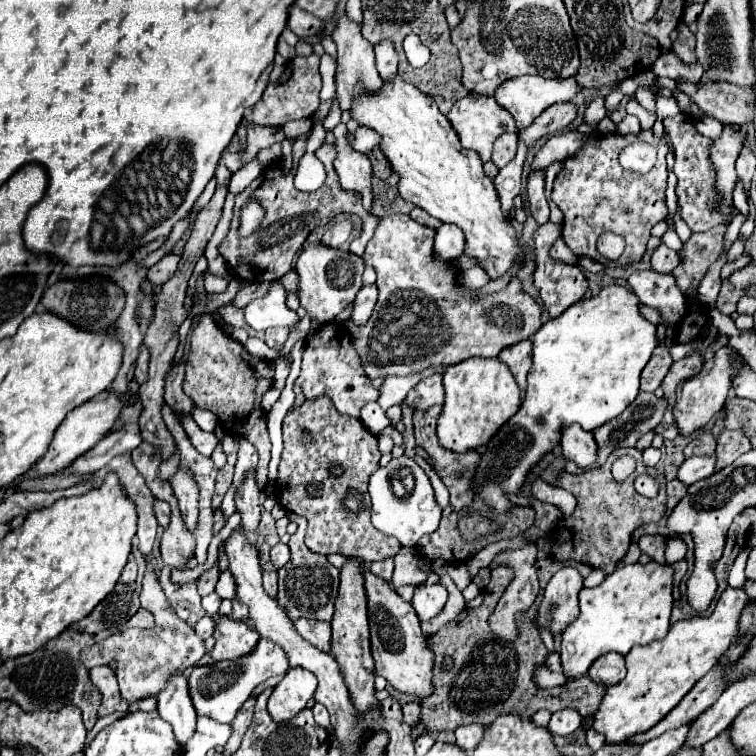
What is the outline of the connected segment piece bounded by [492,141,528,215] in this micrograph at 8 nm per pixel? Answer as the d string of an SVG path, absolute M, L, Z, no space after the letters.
M518 141L518 151L516 151L516 157L500 169L500 173L494 177L494 189L500 197L500 203L502 203L502 213L506 215L512 205L514 205L514 197L520 195L520 175L522 175L522 163L526 159L526 151L528 147L522 145L522 141Z

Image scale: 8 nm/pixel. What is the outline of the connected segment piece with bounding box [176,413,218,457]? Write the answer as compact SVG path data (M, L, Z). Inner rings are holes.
M176 413L176 417L178 417L178 421L182 423L182 427L184 427L186 435L190 437L192 445L194 445L202 455L210 457L212 451L214 451L214 447L216 447L216 443L218 443L218 439L214 437L214 433L202 431L202 429L194 423L192 417L182 417L182 415L178 415L178 413Z

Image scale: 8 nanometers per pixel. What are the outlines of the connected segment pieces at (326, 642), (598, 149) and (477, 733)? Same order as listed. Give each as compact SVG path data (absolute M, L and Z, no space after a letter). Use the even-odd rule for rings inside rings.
M302 617L294 621L294 629L298 629L298 633L314 647L322 649L324 653L330 653L330 623Z
M640 131L636 135L618 135L618 133L598 133L594 139L588 139L582 149L578 149L572 157L564 159L562 169L554 179L552 201L564 213L562 221L562 239L578 257L594 257L604 265L604 257L596 251L596 239L604 231L620 233L626 239L626 251L618 261L606 261L608 267L630 265L642 259L646 253L646 243L650 239L650 229L666 219L666 155L668 143L666 139L656 139L654 133ZM646 139L658 147L656 165L646 173L636 173L622 169L618 163L618 153L632 141Z
M460 725L456 731L454 731L454 737L456 737L456 743L460 749L464 749L466 753L472 753L474 747L480 743L484 735L484 727L482 725Z

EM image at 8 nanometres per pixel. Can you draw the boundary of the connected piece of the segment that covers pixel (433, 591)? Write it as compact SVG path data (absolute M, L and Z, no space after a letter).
M422 585L414 591L412 607L420 621L428 621L436 617L448 601L448 591L444 585Z

